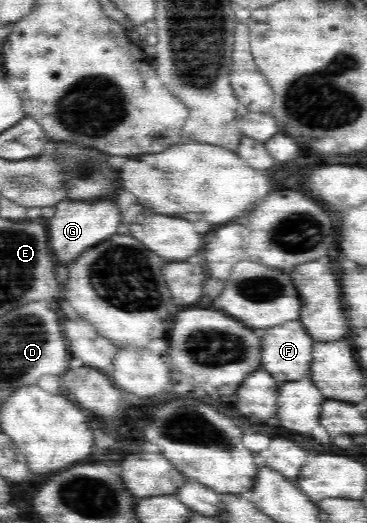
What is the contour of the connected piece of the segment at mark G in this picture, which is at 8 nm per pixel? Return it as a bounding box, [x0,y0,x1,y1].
[50,200,122,264]

